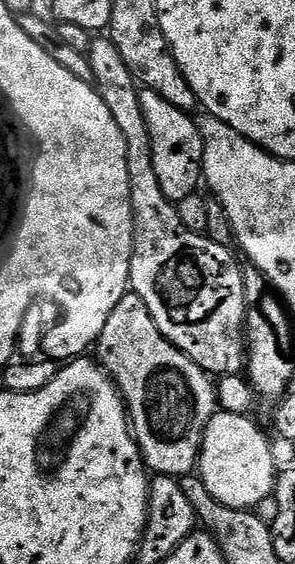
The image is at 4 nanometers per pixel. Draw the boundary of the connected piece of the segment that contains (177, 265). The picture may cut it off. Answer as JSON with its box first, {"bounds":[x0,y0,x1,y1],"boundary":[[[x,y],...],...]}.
{"bounds":[87,39,247,377],"boundary":[[[94,39],[87,55],[97,93],[107,102],[111,118],[115,118],[123,133],[123,142],[127,142],[127,178],[133,207],[130,289],[143,298],[151,318],[155,318],[155,326],[164,336],[210,377],[236,376],[247,364],[247,305],[242,265],[237,265],[232,247],[187,230],[179,222],[176,203],[159,190],[139,85],[112,40]]]}

